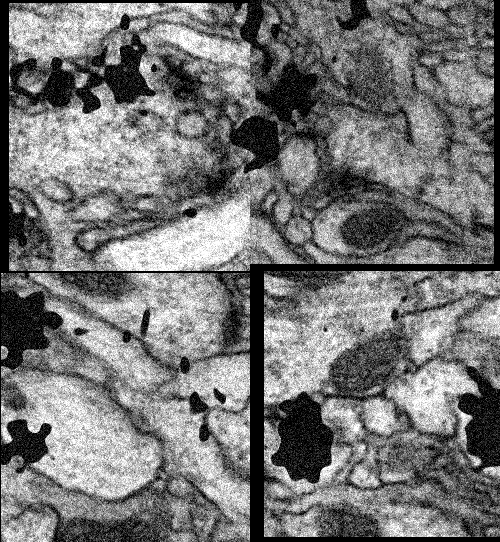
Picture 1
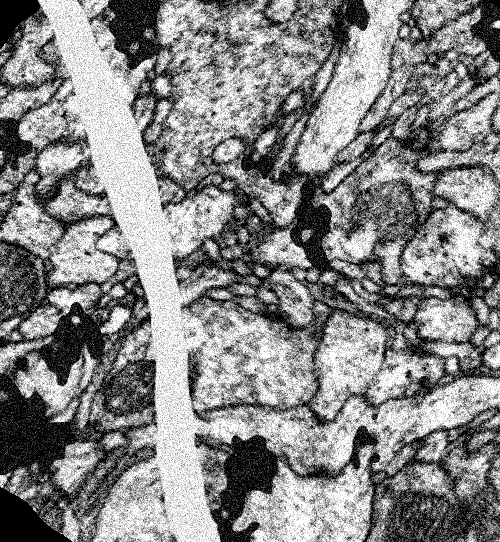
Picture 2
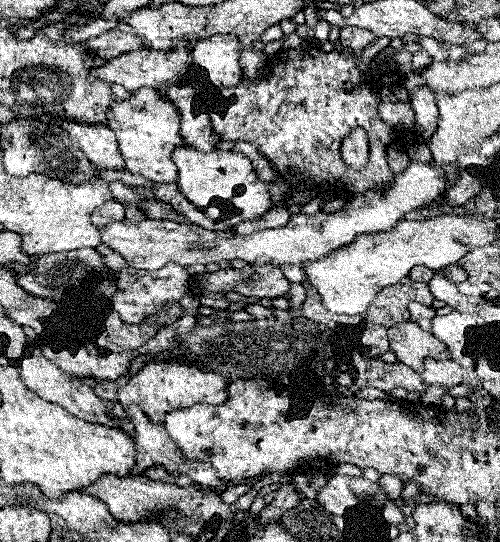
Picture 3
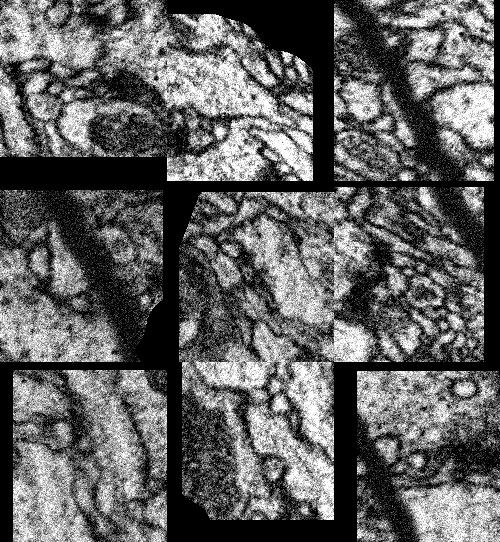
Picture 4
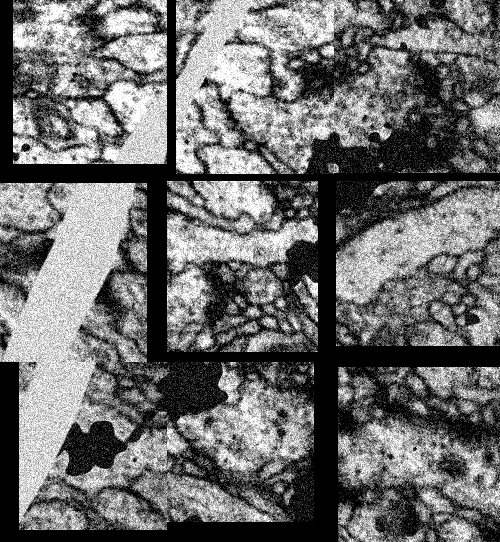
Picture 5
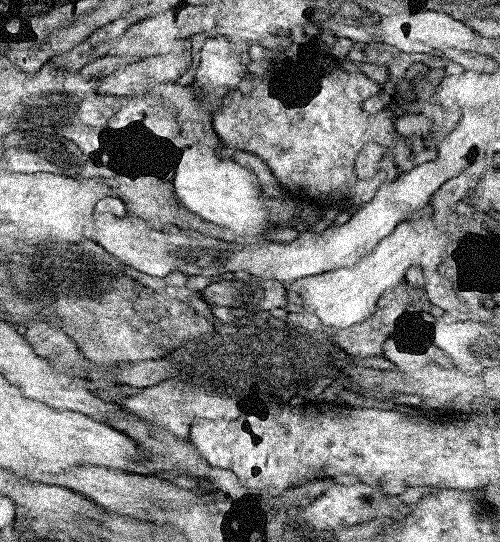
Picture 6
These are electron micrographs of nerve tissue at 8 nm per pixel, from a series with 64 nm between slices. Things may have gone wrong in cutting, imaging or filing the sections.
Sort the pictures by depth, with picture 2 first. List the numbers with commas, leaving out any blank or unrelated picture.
2, 1, 4, 5, 3, 6

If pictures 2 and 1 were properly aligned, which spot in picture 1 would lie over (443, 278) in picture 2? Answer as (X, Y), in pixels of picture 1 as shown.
(336, 146)

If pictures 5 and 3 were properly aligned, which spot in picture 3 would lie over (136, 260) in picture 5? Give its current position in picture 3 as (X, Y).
(122, 249)

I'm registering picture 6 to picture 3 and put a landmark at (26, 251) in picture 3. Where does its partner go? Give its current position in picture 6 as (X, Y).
(28, 242)

